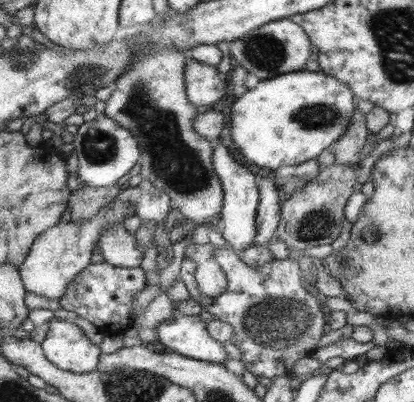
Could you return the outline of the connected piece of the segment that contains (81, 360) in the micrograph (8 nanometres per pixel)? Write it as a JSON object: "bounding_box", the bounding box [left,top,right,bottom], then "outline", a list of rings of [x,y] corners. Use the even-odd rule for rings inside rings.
{"bounding_box":[43,318,103,373],"outline":[[[53,318],[48,323],[43,352],[53,365],[69,373],[91,373],[103,355],[100,345],[92,343],[75,323]]]}

